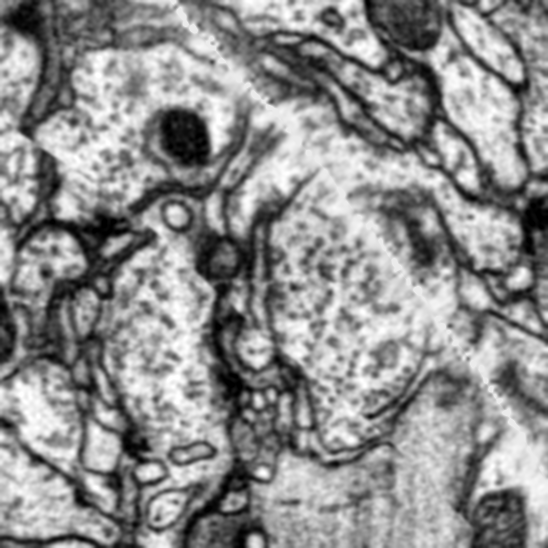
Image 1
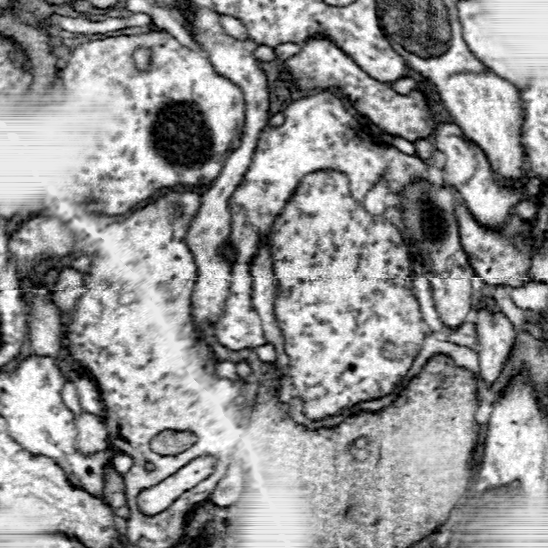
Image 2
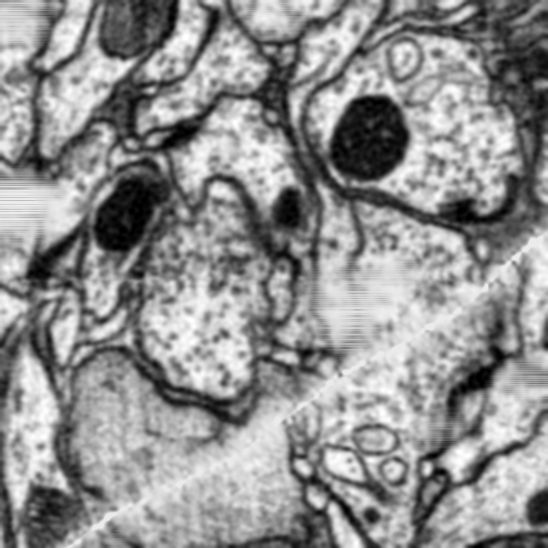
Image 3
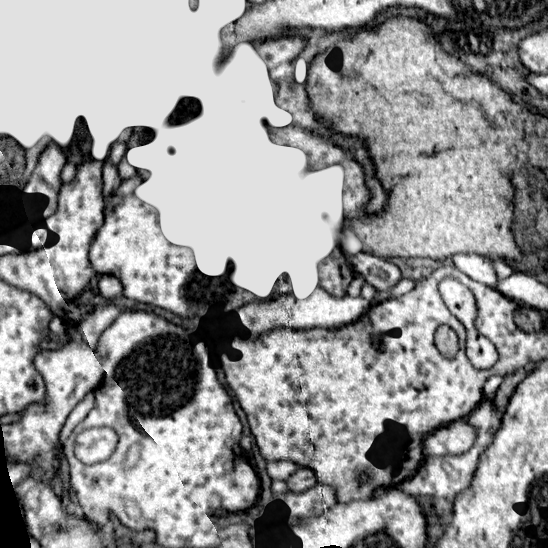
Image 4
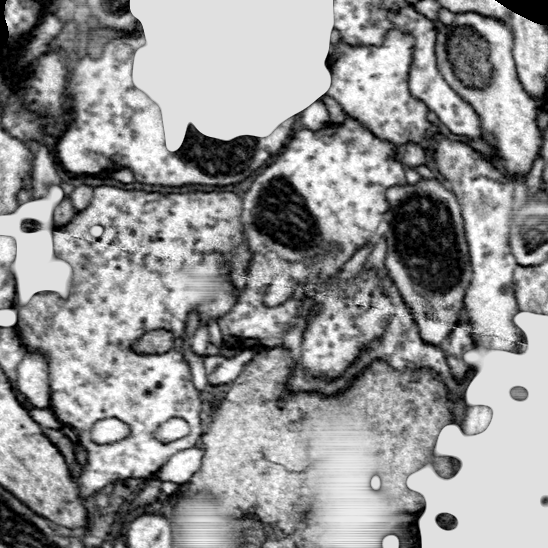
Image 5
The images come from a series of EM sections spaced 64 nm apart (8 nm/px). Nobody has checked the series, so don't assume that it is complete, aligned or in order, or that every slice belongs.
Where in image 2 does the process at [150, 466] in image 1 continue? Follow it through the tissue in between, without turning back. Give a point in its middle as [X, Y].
[121, 463]

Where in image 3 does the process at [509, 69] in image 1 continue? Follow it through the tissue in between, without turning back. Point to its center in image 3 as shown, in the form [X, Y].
[65, 35]

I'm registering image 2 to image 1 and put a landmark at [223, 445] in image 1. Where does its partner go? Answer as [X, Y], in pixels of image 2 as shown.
[214, 432]

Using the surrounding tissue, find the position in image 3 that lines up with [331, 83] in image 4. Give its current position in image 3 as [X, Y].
[113, 366]

